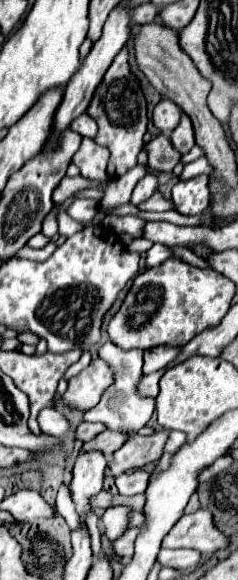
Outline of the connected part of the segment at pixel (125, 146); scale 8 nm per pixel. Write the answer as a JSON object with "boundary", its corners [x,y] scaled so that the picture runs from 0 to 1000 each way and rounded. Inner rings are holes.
{"boundary":[[[521,83],[454,117],[429,145],[412,148],[387,179],[370,186],[370,197],[412,210],[412,231],[403,245],[420,252],[445,252],[462,259],[462,279],[454,279],[454,307],[504,307],[538,293],[555,293],[580,283],[580,262],[597,259],[597,234],[622,217],[622,197],[613,197],[613,172],[597,162],[597,152],[580,145],[580,134],[546,124],[538,114],[538,86]]]}

